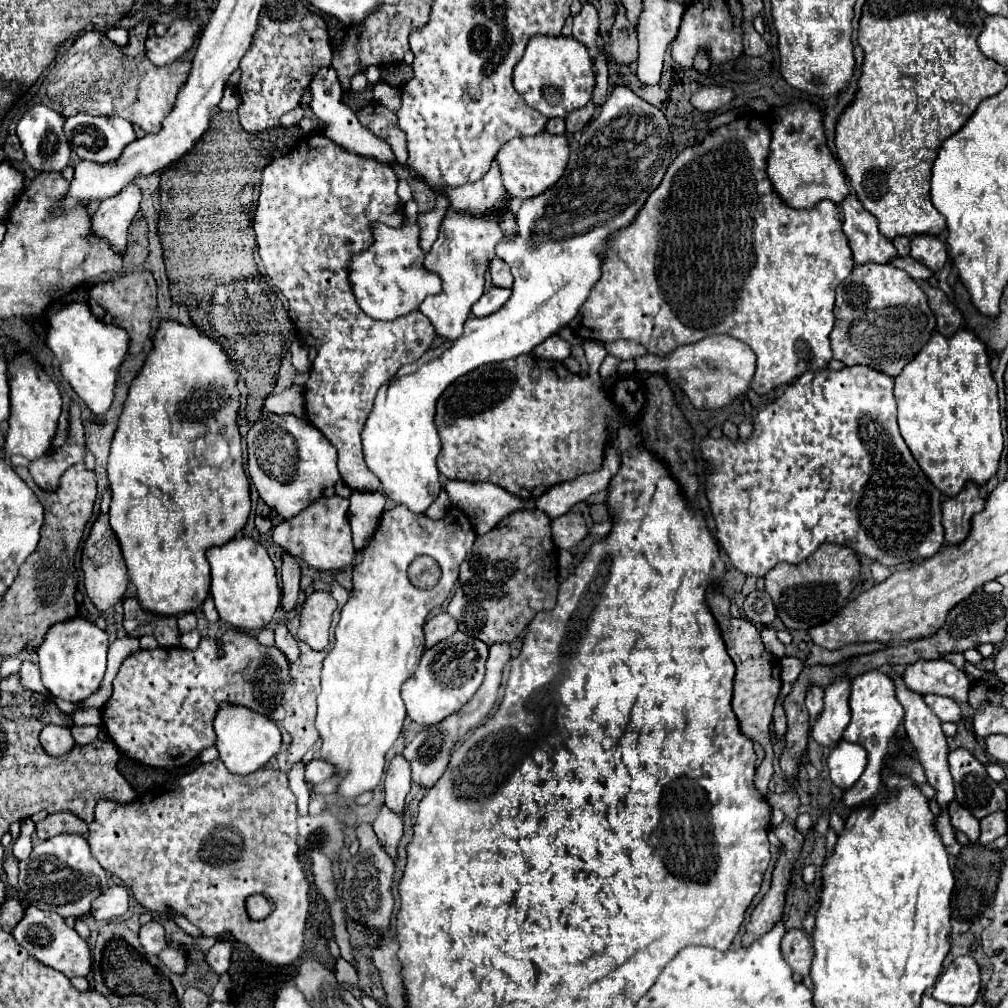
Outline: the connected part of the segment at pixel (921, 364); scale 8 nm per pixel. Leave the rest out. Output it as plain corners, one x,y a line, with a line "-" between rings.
963,328
947,338
935,331
931,340
919,350
919,356
915,356
915,360
911,360
911,364
907,364
899,376
895,376
893,394
897,398
903,440
923,472
945,496
959,494
967,480
973,480
981,486
997,472
1003,450
997,384
989,368
987,348
981,340
977,340
975,332

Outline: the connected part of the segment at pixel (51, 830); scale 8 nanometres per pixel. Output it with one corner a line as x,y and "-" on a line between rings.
63,810
63,812
49,814
45,820
41,820
35,828
35,834
39,840
47,840
47,838
53,838
53,836
65,834
65,832
85,836
87,830
89,830
89,826
85,820
79,820
79,816
75,816
73,812

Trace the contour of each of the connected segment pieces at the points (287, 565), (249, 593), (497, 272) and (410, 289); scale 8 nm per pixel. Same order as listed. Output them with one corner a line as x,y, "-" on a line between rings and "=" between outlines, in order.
285,552
281,556
281,584
283,584
283,610
291,612
297,606
299,598
299,582
301,582
301,566
297,560
=
249,536
233,538
223,546
211,546
207,550
207,562
211,564
211,596
221,620
247,632
265,628
281,596
277,572
265,546
=
493,258
491,260
489,272
491,272
491,280
493,280
495,286
499,286
499,288
511,288
513,276
509,272
509,266
501,258
=
409,200
405,204
405,224
399,228
373,224
375,242
369,250
353,256
349,262
349,280
361,310
377,320
395,320
407,312
413,312
421,302
441,292
441,280
423,268
425,254
419,250
419,226
417,226
417,204

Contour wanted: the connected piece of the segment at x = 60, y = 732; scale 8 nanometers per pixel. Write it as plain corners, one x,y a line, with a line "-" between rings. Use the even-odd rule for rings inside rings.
49,724
49,726
43,728
39,740
41,740
43,750
45,750
51,758
65,756
65,754
69,754
69,752
73,750
73,746
75,746
75,740
73,740
73,736
71,736
71,730
69,730
69,728
63,728
63,726
53,726
53,724

